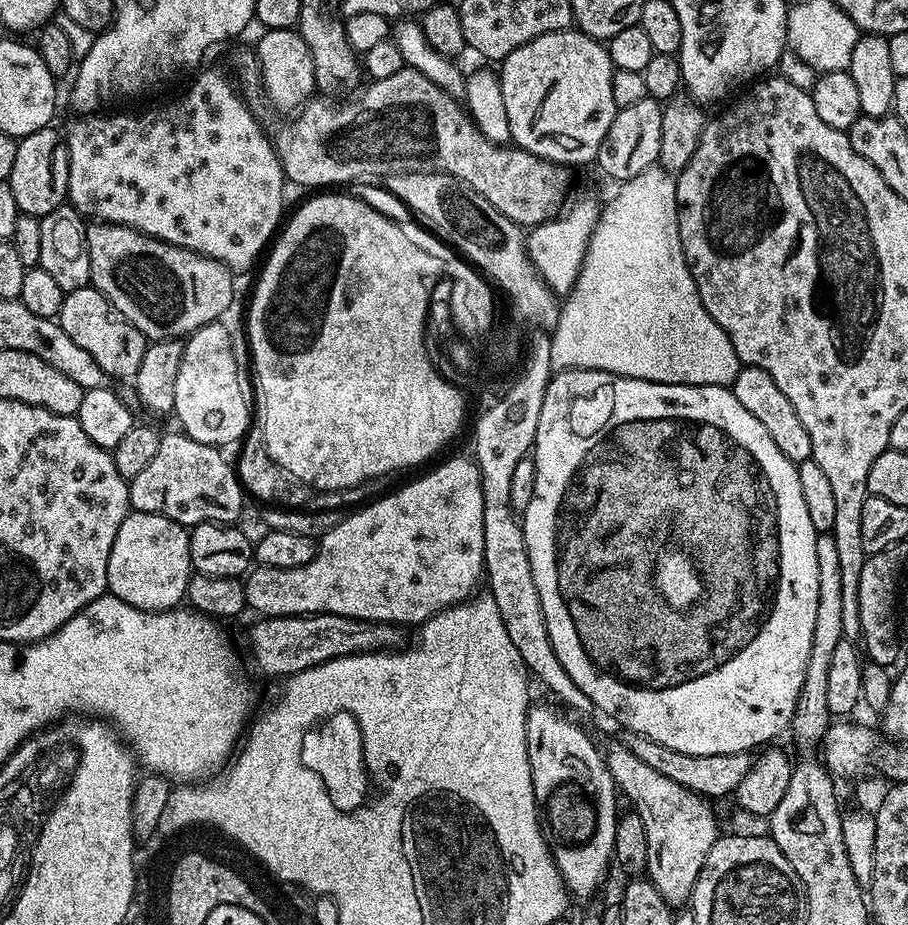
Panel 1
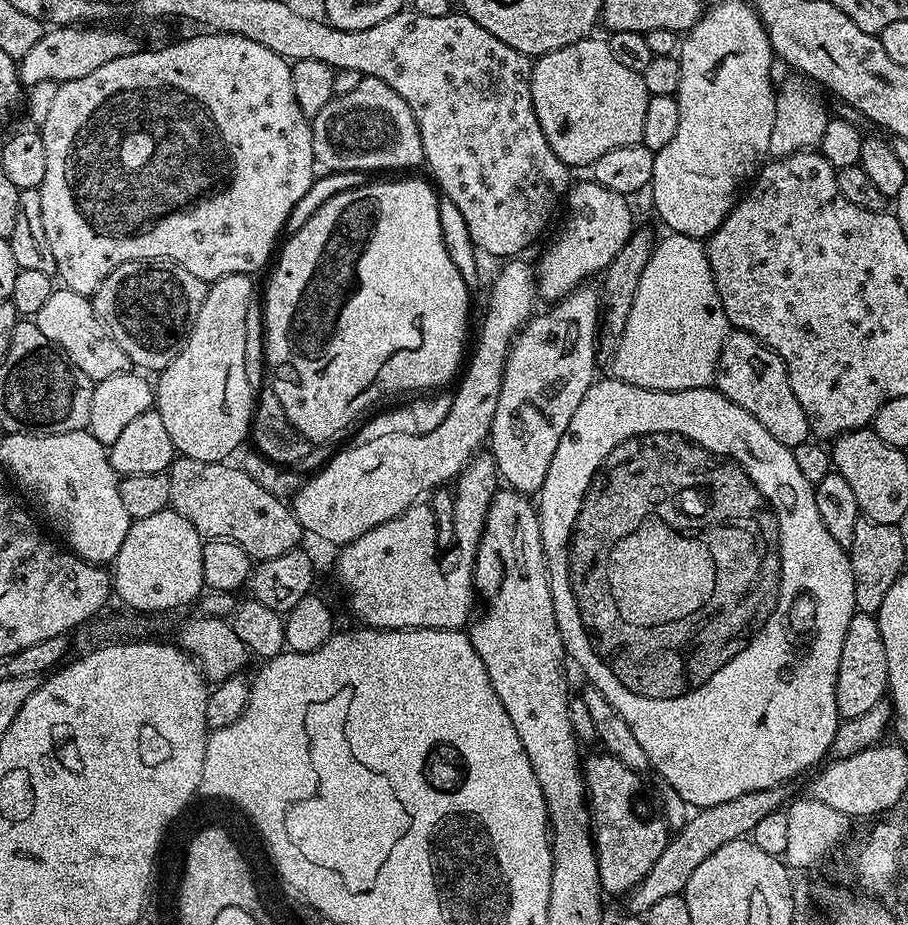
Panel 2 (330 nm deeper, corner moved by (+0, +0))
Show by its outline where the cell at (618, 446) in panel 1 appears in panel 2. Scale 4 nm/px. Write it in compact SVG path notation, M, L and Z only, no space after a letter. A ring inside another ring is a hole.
M600 378L600 379L597 379L597 380L596 380L596 381L595 381L595 382L594 382L594 383L592 383L592 385L591 385L591 386L589 386L589 387L588 387L588 389L587 389L587 390L586 390L586 398L582 398L582 402L578 402L578 410L574 410L574 418L570 418L570 426L566 426L566 434L562 434L562 442L558 442L558 450L554 450L554 462L550 462L550 470L546 470L546 482L545 482L545 483L544 483L544 485L543 485L543 486L541 486L541 488L540 488L540 490L539 490L539 493L538 493L538 511L539 511L539 513L540 513L540 537L541 537L541 538L542 538L542 546L543 546L543 547L544 547L544 560L545 560L545 562L546 562L546 563L547 563L547 564L548 564L548 585L549 585L549 586L550 586L550 590L551 590L551 591L552 591L552 601L553 601L553 602L554 602L554 614L555 614L555 615L556 615L556 625L557 625L557 626L558 626L558 630L559 630L559 631L560 631L560 637L561 637L561 638L562 638L562 642L563 642L563 643L564 643L564 651L565 651L565 653L567 653L567 655L568 655L568 656L569 656L569 657L570 657L570 660L571 660L571 656L572 656L572 660L573 660L573 662L574 662L574 663L576 663L576 664L577 664L577 666L578 666L578 667L580 667L580 668L581 668L581 670L582 670L582 671L584 671L584 676L585 676L585 678L586 678L586 679L588 679L588 681L587 681L587 683L588 683L588 684L589 684L589 685L591 685L591 687L594 687L594 688L597 688L597 689L598 689L598 691L599 691L599 692L600 692L600 693L601 693L601 694L602 694L602 698L606 698L606 702L610 702L610 706L614 706L614 710L618 710L618 714L622 714L622 718L626 718L626 726L630 726L630 730L634 730L634 738L638 738L638 746L642 746L642 750L646 750L646 758L647 758L647 759L648 759L648 762L649 762L649 765L651 765L651 767L652 767L652 768L653 768L653 769L655 769L655 768L657 768L657 770L658 770L658 771L660 771L660 776L661 776L661 778L662 778L662 779L664 779L664 780L665 780L665 781L664 781L664 782L663 782L663 783L664 783L664 784L665 784L665 785L667 785L667 787L670 787L670 788L672 788L672 789L673 789L673 790L675 790L675 791L676 791L676 793L678 793L678 794L679 794L679 796L680 796L680 797L682 797L682 798L683 798L683 799L684 799L684 800L685 800L685 802L687 802L687 804L688 804L688 805L690 805L690 806L691 806L691 807L692 807L692 808L693 808L693 809L696 809L696 810L699 810L699 809L701 809L701 808L709 808L709 807L710 807L710 806L718 806L718 805L719 805L719 804L721 804L721 803L722 803L722 802L730 802L730 798L742 798L742 794L750 794L750 793L751 793L751 792L753 792L753 791L754 791L754 790L766 790L766 789L767 789L767 788L779 788L779 787L781 787L781 786L784 786L784 785L787 785L787 784L788 784L788 783L789 783L789 782L788 782L788 781L787 781L787 780L788 780L788 779L790 779L790 778L791 778L791 776L796 776L796 775L798 775L798 774L799 774L799 772L804 772L804 771L806 771L806 770L807 770L807 768L808 768L808 767L810 767L810 766L811 766L811 764L816 764L816 763L818 763L818 762L819 762L819 760L820 760L820 759L822 759L822 758L823 758L823 756L824 756L824 755L826 755L826 754L827 754L827 755L829 755L829 752L830 752L830 749L831 749L831 746L832 746L832 742L833 742L833 740L834 740L834 738L835 738L835 737L836 737L836 732L837 732L837 731L838 731L838 729L839 729L839 728L840 728L840 725L841 725L841 723L842 723L842 721L841 721L841 718L840 718L840 715L839 715L839 714L838 714L838 706L837 706L837 705L836 705L836 683L837 683L837 682L838 682L838 662L839 662L839 661L840 661L840 659L841 659L841 658L842 658L842 642L846 642L846 626L850 626L850 618L851 618L851 617L852 617L852 616L853 616L853 614L855 614L855 612L857 612L857 610L856 610L856 599L855 599L855 598L854 598L854 574L853 574L853 573L852 573L852 561L851 561L851 559L850 559L850 556L849 556L849 553L848 553L848 552L847 552L847 551L846 551L846 549L845 549L845 548L843 548L843 547L842 547L842 546L841 546L841 544L839 544L839 543L838 543L838 542L834 542L834 538L830 538L830 530L826 530L826 526L822 526L822 518L821 518L821 517L820 517L820 515L819 515L819 514L818 514L818 506L817 506L817 505L816 505L816 489L815 489L815 487L814 487L814 485L812 485L812 484L811 484L811 482L809 482L809 480L808 480L808 479L807 479L807 478L805 478L805 476L804 476L804 475L803 475L803 474L802 474L802 470L798 470L798 462L794 462L794 454L793 454L793 453L792 453L792 449L790 449L790 448L787 448L787 447L786 447L786 446L782 446L782 442L778 442L778 438L774 438L774 434L770 434L770 433L769 433L769 432L767 432L767 430L766 430L766 426L762 426L762 422L758 422L758 418L754 418L754 417L753 417L753 416L751 416L751 415L750 415L750 414L746 414L746 410L745 410L745 409L744 409L744 408L743 408L743 407L742 407L742 406L738 406L738 405L737 405L737 404L735 404L735 403L734 403L734 402L730 402L730 398L726 398L726 397L725 397L725 396L723 396L723 395L722 395L722 393L721 393L721 392L720 392L720 391L719 391L719 390L717 390L717 389L716 389L716 388L715 388L715 387L712 387L712 386L709 386L709 387L706 387L706 388L695 388L695 389L694 389L694 390L678 390L678 391L677 391L677 392L659 392L659 391L658 391L658 390L650 390L650 389L649 389L649 388L639 388L639 387L638 387L638 386L634 386L634 385L633 385L633 384L628 384L628 383L626 383L626 381L625 381L625 380L617 380L617 379L615 379L615 378L609 378L609 380L603 380L603 378Z

